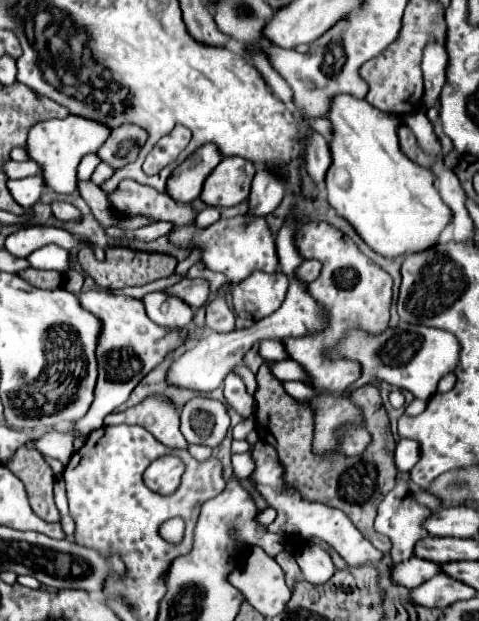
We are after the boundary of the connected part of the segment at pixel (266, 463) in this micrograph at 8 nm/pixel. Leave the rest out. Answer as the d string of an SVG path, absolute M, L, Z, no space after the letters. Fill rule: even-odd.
M259 440L251 450L252 458L255 462L255 471L251 473L249 481L251 485L263 495L263 499L277 511L277 521L273 521L267 531L279 533L279 535L291 535L297 539L305 537L319 537L331 547L337 549L337 553L351 565L351 567L363 567L363 565L375 565L377 561L383 559L383 553L375 549L359 531L357 527L349 521L349 517L343 515L343 511L337 511L333 507L325 507L321 503L309 503L303 501L297 491L289 491L281 479L281 465L277 463L277 452L275 448Z

